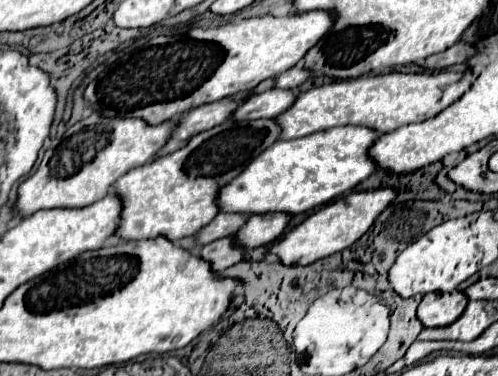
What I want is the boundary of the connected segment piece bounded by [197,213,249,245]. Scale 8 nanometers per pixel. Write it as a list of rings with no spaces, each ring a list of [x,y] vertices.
[[[219,213],[205,229],[201,229],[197,233],[197,237],[203,245],[211,243],[215,239],[221,239],[221,237],[229,237],[229,235],[237,233],[237,229],[241,229],[241,225],[245,225],[245,221],[249,221],[249,217],[227,217],[227,213]]]

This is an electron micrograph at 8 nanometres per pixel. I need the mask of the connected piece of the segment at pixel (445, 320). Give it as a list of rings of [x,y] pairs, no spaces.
[[[463,291],[453,293],[427,293],[417,309],[417,317],[423,327],[443,327],[453,323],[465,309],[467,295]]]

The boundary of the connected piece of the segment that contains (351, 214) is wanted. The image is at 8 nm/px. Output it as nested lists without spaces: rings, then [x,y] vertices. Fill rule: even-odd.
[[[381,187],[381,189],[349,193],[349,197],[345,195],[321,207],[317,213],[309,215],[301,225],[297,225],[289,235],[285,235],[285,239],[275,243],[271,247],[271,253],[275,253],[285,265],[309,265],[323,257],[341,253],[343,249],[351,247],[363,233],[369,231],[375,219],[393,203],[397,193],[399,191],[395,187]]]

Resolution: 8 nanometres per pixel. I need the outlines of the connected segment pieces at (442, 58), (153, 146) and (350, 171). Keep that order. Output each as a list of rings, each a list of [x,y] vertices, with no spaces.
[[[459,41],[457,45],[449,47],[447,51],[439,53],[439,55],[431,55],[427,61],[425,61],[425,67],[431,69],[431,71],[441,71],[441,69],[447,69],[451,65],[459,65],[459,63],[465,63],[467,59],[471,59],[473,55],[477,53],[477,49],[465,41]]]
[[[95,111],[71,125],[61,141],[45,151],[37,171],[19,187],[19,199],[15,205],[17,213],[23,217],[51,207],[85,207],[103,199],[121,175],[133,167],[149,163],[159,153],[165,141],[169,141],[169,131],[173,131],[173,121],[145,125],[141,119],[109,119]]]
[[[339,125],[309,137],[293,141],[277,141],[255,157],[229,185],[219,191],[219,207],[229,213],[303,213],[321,207],[357,187],[361,181],[377,171],[377,163],[371,161],[369,149],[379,139],[375,129],[361,125]]]

